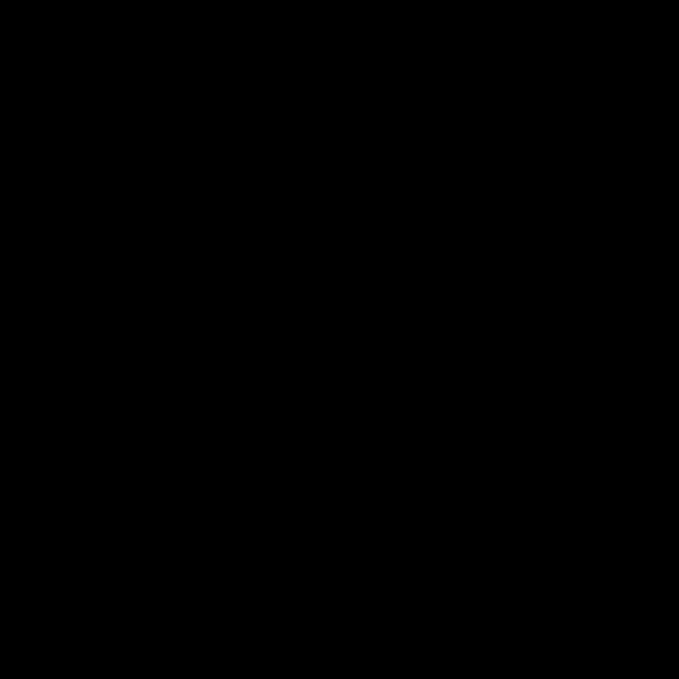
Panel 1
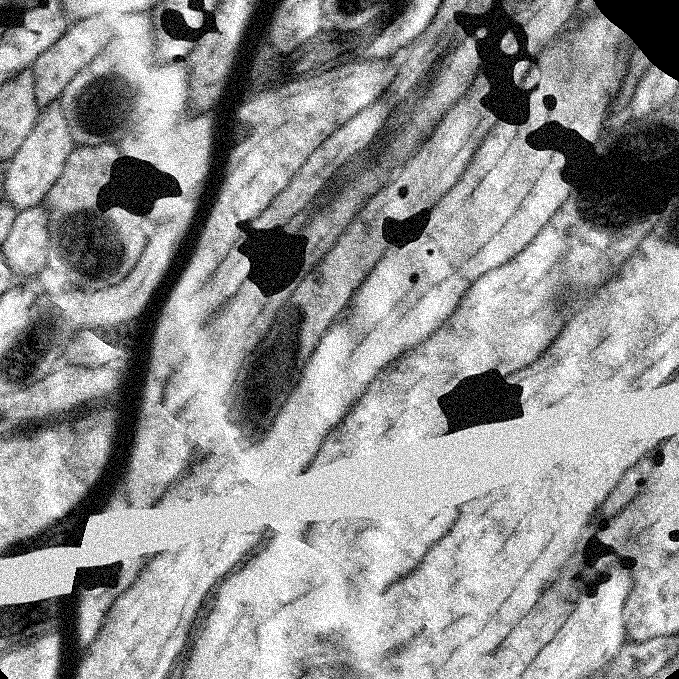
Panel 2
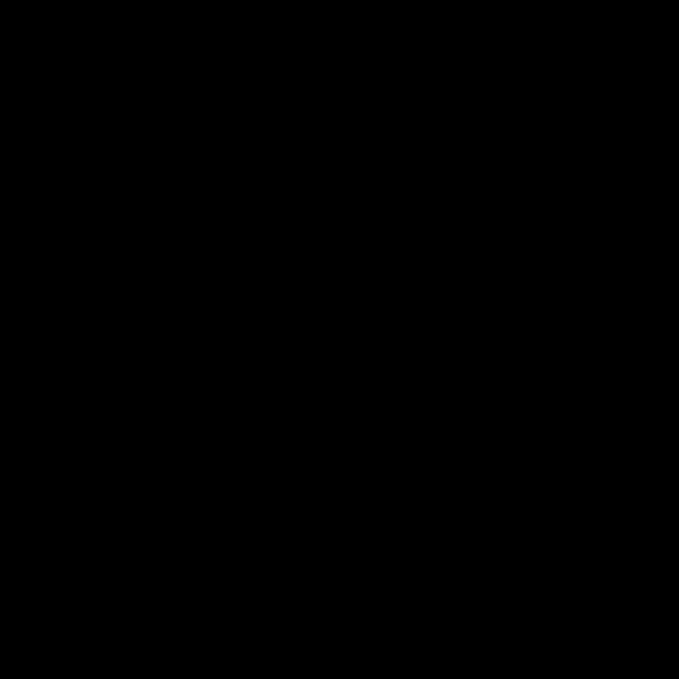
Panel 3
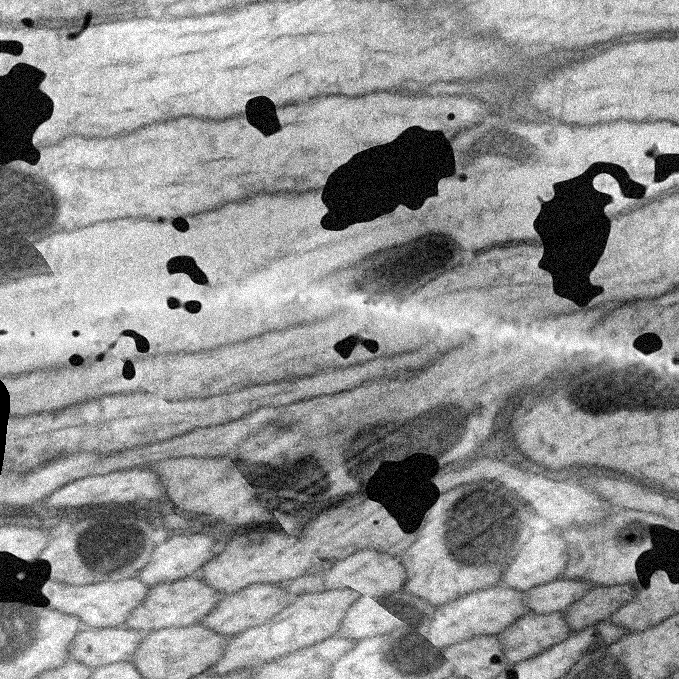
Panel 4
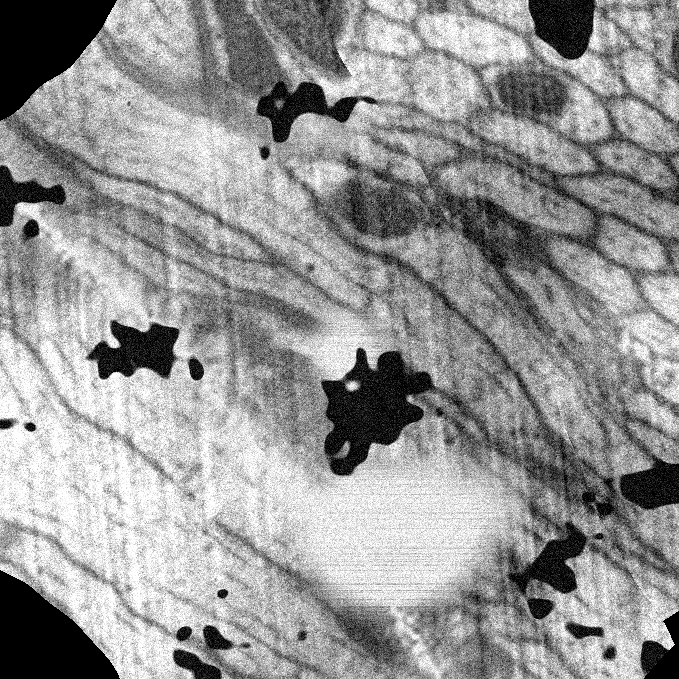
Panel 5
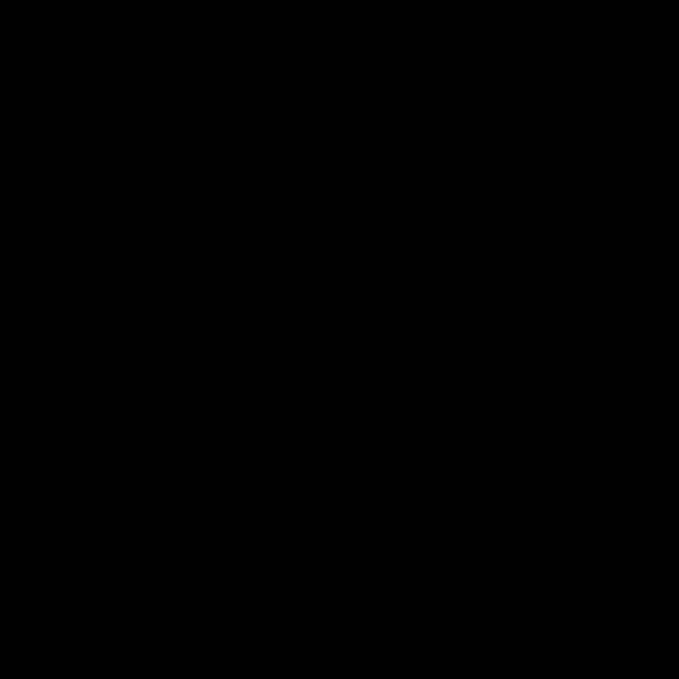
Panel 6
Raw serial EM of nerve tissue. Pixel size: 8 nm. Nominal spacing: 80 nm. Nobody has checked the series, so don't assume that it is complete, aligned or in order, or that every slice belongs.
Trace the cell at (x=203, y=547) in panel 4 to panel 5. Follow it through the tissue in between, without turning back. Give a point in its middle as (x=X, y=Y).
(x=662, y=338)

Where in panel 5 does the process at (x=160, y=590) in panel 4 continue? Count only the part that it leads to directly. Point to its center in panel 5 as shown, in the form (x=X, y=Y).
(x=678, y=302)

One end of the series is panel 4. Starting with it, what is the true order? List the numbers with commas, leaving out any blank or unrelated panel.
4, 2, 5

